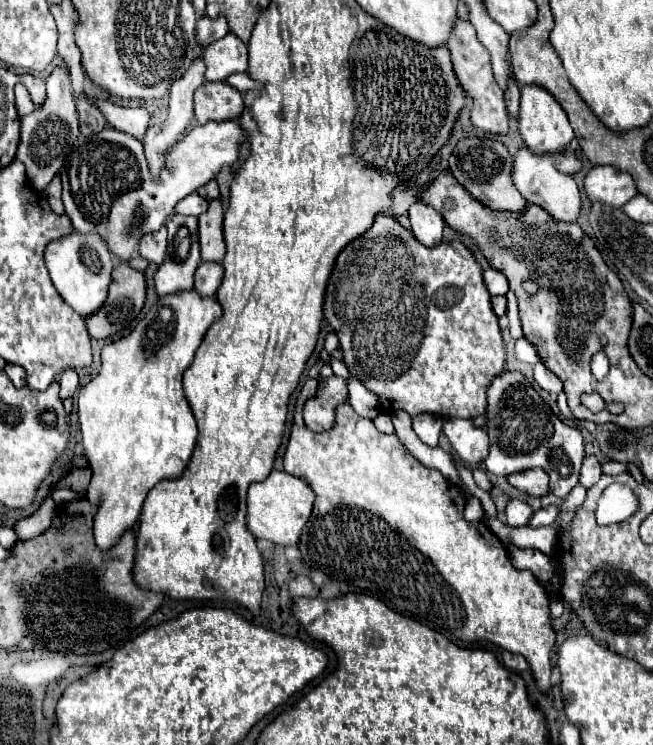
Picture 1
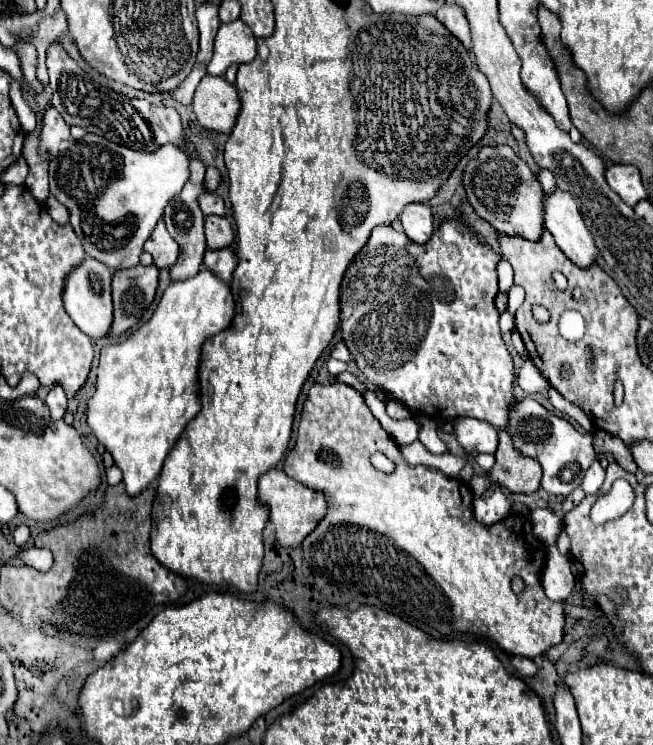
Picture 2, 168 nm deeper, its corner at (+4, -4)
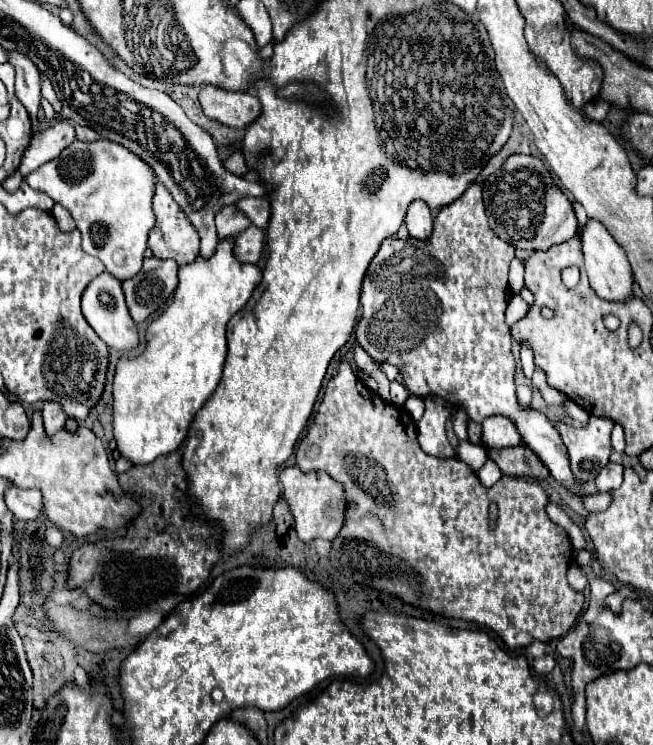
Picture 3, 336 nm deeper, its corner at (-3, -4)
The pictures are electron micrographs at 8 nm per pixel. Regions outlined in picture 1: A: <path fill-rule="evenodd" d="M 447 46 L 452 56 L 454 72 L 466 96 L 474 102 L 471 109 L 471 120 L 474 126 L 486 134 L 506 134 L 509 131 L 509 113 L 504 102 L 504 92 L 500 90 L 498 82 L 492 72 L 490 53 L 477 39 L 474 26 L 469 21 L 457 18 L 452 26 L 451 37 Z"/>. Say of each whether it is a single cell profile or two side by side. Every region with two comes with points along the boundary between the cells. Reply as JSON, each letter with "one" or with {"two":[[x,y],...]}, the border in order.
{"A":"one"}

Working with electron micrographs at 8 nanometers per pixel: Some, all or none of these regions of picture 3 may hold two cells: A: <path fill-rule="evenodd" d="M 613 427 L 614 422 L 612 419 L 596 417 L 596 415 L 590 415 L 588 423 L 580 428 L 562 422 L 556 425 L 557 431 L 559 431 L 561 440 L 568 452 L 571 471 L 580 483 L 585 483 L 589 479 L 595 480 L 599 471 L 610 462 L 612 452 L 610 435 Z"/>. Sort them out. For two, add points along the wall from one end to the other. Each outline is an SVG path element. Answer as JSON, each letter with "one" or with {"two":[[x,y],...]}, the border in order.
{"A":"one"}

